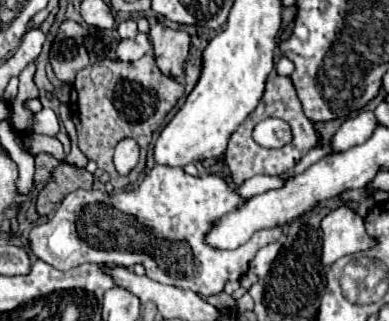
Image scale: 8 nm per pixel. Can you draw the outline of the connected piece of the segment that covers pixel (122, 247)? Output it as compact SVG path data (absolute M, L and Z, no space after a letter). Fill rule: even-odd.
M156 165L136 191L106 193L80 189L70 193L52 219L30 231L28 243L38 259L58 271L68 271L82 263L132 267L140 261L146 267L146 275L158 283L202 295L218 295L224 291L226 281L240 279L248 271L258 249L282 237L282 229L274 227L256 231L246 245L234 251L208 247L204 243L206 217L222 217L242 201L236 189L218 175L192 177L180 167Z

